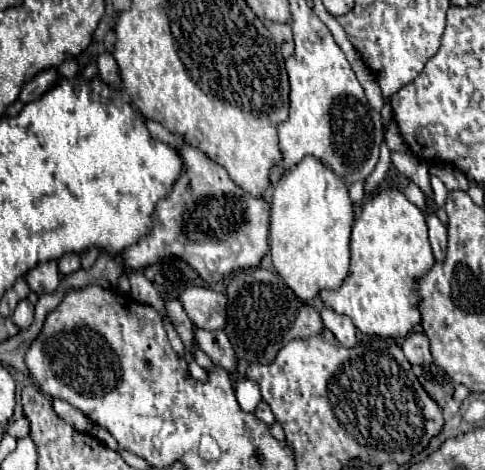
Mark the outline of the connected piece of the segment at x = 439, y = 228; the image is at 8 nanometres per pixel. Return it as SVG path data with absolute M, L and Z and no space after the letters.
M427 215L427 227L429 227L429 241L433 247L435 261L443 263L447 253L447 229L435 215Z

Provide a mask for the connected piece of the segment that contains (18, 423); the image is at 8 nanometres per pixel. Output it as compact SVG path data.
M19 417L19 419L11 419L9 421L9 429L7 429L9 435L13 435L15 439L21 439L21 437L27 437L29 435L29 421L25 417Z

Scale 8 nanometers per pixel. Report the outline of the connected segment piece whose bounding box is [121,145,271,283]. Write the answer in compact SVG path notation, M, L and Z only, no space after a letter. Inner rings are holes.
M185 145L179 155L187 169L175 183L173 193L159 201L153 231L121 253L125 267L137 271L145 265L153 265L159 257L175 255L187 261L207 283L217 283L237 269L257 267L269 251L269 203L237 187L227 171L197 147Z

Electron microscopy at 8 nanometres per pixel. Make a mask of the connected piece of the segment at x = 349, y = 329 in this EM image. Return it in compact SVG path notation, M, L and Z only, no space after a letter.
M323 305L321 307L321 319L323 319L323 325L337 337L337 341L345 347L353 347L357 343L357 333L355 333L355 325L351 323L349 317L345 315L339 315L335 313L331 307Z

